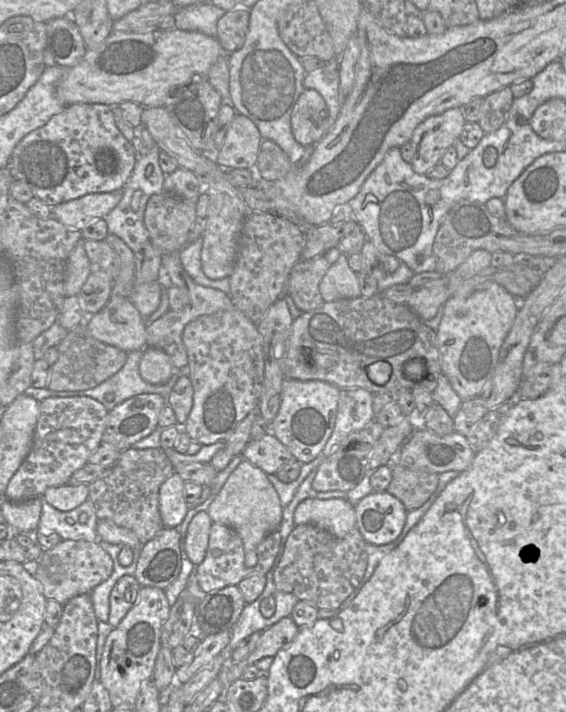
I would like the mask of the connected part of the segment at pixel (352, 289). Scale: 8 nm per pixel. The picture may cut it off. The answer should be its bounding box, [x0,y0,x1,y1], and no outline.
[319,256,361,302]

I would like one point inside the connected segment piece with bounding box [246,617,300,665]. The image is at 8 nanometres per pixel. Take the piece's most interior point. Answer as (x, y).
(273, 639)

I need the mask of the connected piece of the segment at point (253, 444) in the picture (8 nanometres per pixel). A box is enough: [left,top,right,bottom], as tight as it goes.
[241,433,297,474]

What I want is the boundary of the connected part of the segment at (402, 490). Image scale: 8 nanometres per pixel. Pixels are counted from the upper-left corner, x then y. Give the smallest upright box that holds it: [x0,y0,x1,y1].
[386,465,438,511]

